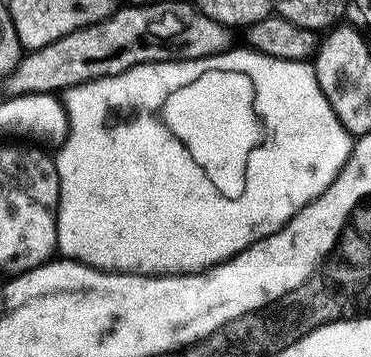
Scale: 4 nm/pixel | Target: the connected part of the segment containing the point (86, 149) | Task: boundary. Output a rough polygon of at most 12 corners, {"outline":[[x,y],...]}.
{"outline":[[252,48],[68,86],[58,253],[198,274],[353,136]]}

